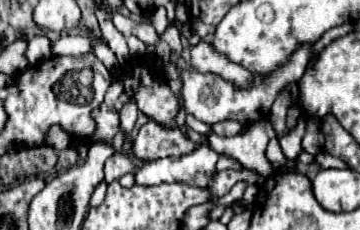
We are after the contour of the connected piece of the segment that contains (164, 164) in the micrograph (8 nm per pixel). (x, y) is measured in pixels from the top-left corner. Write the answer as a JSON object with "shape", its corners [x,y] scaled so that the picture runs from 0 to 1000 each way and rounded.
{"shape":[[[558,630],[525,674],[464,683],[436,700],[408,700],[375,752],[381,804],[442,804],[442,796],[519,796],[547,813],[575,813],[597,761],[597,709],[608,665],[581,630]]]}

